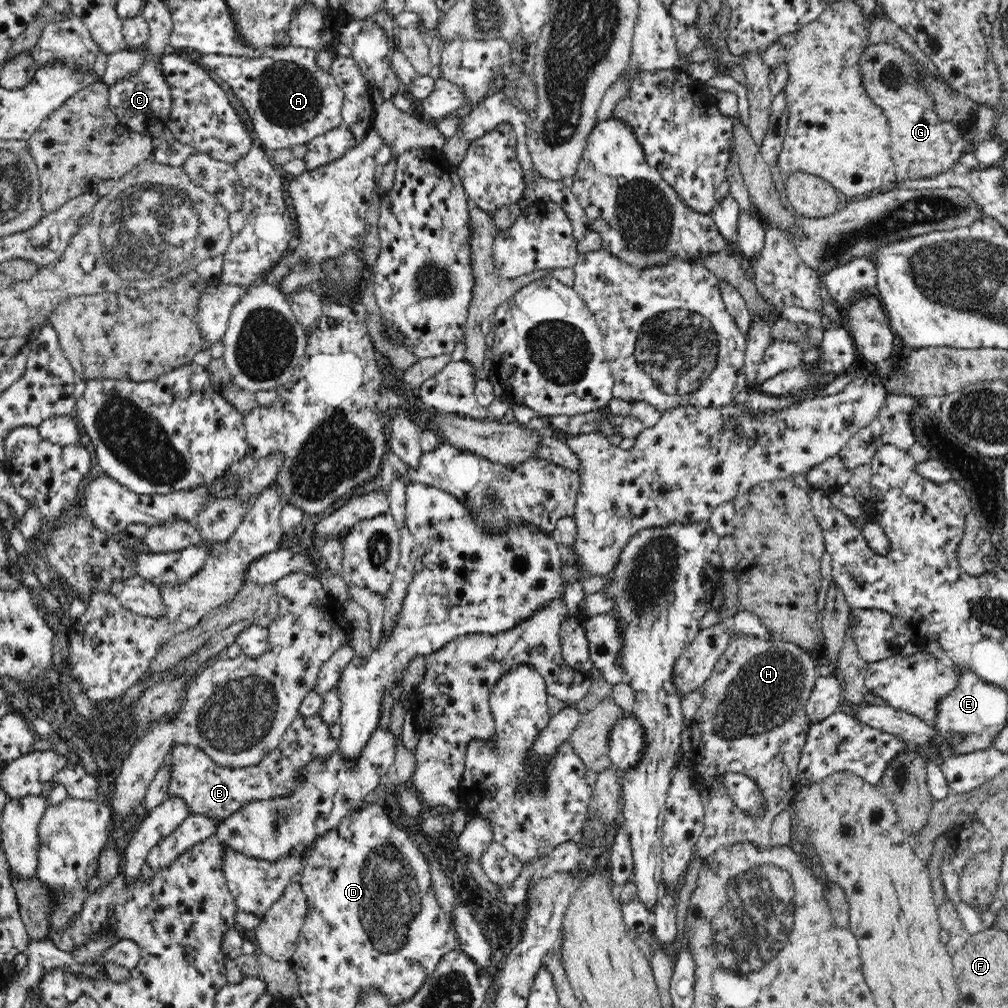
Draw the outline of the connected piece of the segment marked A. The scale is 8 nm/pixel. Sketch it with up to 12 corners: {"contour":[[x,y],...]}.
{"contour":[[314,48],[194,55],[228,82],[274,151],[342,124]]}

